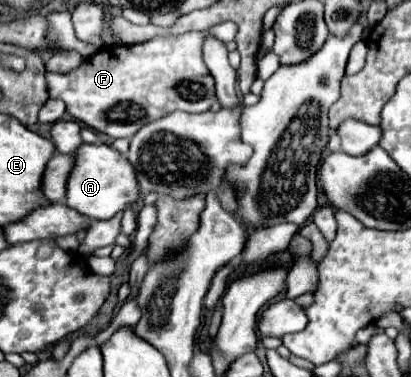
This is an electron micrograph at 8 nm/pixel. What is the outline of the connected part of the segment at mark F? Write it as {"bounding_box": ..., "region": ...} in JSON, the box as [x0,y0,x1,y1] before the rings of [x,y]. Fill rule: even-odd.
{"bounding_box":[45,32,215,139],"region":[[[190,32],[182,35],[169,35],[169,37],[155,37],[151,41],[129,45],[129,47],[105,45],[69,73],[47,71],[45,79],[47,79],[49,97],[65,101],[67,113],[73,119],[83,121],[87,127],[93,127],[105,135],[111,135],[113,139],[133,137],[141,129],[141,125],[161,119],[167,113],[173,113],[173,107],[191,105],[191,107],[203,107],[203,111],[209,111],[211,105],[215,103],[215,83],[201,57],[204,37],[204,32]]]}

